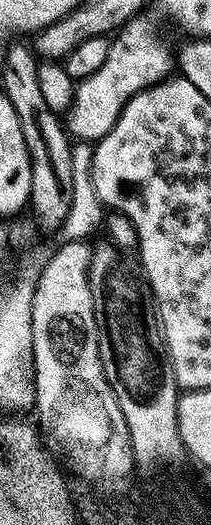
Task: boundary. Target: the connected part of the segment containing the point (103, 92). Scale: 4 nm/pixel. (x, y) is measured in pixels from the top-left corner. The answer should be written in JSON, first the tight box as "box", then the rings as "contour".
{"box":[65,19,172,141],"contour":[[[139,19],[128,20],[110,41],[109,58],[105,58],[105,66],[101,66],[97,74],[78,81],[70,111],[65,116],[65,127],[76,141],[99,141],[105,134],[109,134],[109,130],[113,130],[123,107],[129,101],[139,92],[144,92],[146,88],[151,88],[172,75],[172,53],[171,56],[167,53],[167,48],[163,45],[162,38],[155,33],[154,26],[147,20]]]}

